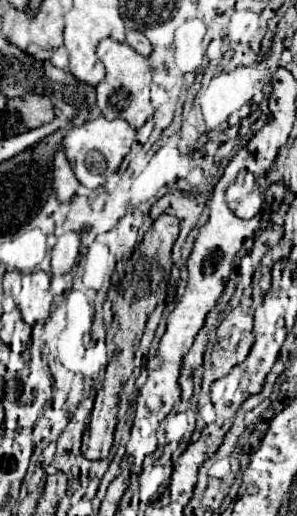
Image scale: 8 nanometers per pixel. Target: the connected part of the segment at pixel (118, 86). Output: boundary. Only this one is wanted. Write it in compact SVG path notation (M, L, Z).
M103 39L97 47L97 57L105 65L105 79L97 85L97 107L105 119L123 119L133 129L139 129L153 117L153 105L149 97L151 67L145 57L141 57L127 43L113 39Z

